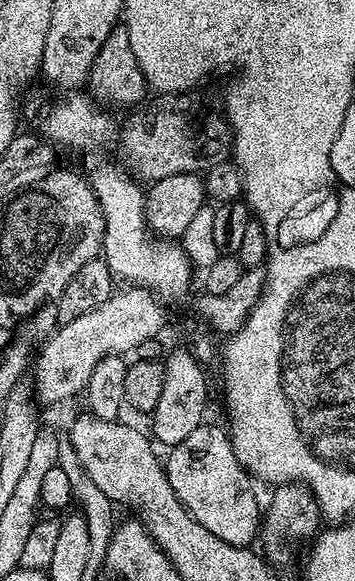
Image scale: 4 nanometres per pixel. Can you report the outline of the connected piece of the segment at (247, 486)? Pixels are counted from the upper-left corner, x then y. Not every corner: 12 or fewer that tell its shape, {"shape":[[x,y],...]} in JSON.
{"shape":[[223,425],[166,454],[174,496],[218,540],[253,545],[262,502]]}

